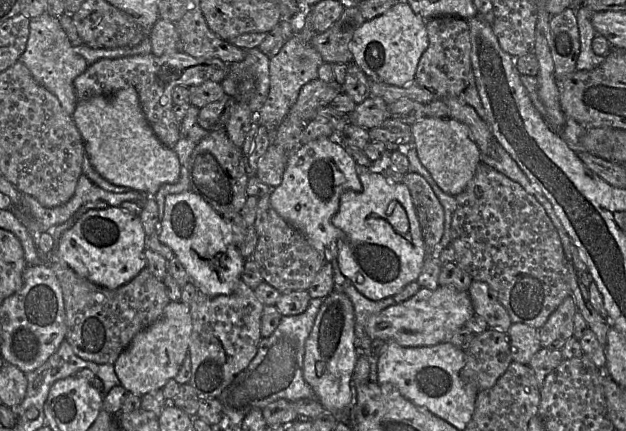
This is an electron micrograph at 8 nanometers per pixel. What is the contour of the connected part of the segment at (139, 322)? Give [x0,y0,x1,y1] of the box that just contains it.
[50,258,170,364]

